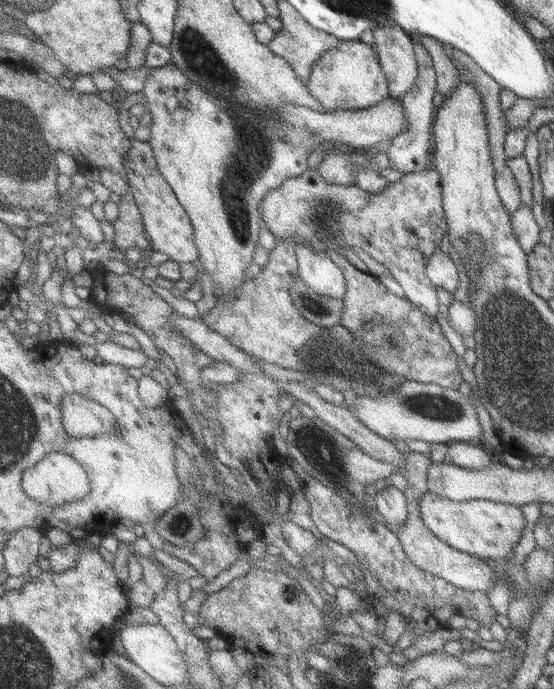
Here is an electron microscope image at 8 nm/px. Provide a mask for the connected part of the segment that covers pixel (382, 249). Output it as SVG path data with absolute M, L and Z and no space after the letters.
M312 169L307 170L302 176L298 178L291 178L289 181L281 184L280 188L271 190L262 202L261 212L265 223L265 226L271 230L271 233L281 242L292 242L296 244L304 244L311 248L314 252L325 253L325 255L331 255L334 252L339 252L338 249L341 248L349 251L353 251L351 247L358 247L362 249L365 253L369 254L370 257L374 258L377 262L383 264L385 268L390 271L390 274L404 290L405 297L414 306L420 308L427 315L435 317L439 313L439 296L437 296L437 286L429 280L427 275L427 265L429 264L429 259L431 255L439 249L441 240L443 236L448 235L448 220L444 217L444 186L440 176L440 172L437 170L423 170L422 172L413 172L411 174L403 175L399 180L395 181L393 184L388 184L388 186L379 193L369 193L368 191L362 190L357 184L340 186L333 185L331 182L327 182L322 178L319 170Z

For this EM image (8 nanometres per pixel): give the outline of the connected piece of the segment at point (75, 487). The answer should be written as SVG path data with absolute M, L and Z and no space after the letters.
M47 454L35 468L29 468L24 474L22 482L26 494L49 507L59 507L71 501L85 499L91 493L88 472L67 454Z

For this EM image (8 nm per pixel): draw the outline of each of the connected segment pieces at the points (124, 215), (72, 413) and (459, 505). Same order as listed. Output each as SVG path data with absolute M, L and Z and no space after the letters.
M129 192L122 198L119 219L113 224L115 237L114 244L125 253L127 249L152 250L151 242L145 233L144 220L137 207L133 194Z
M66 394L62 400L62 414L65 430L69 430L75 438L99 434L121 436L120 421L113 411L90 396Z
M427 491L419 501L421 518L433 534L449 543L457 550L480 559L502 560L512 556L512 548L517 545L523 532L525 520L518 506L511 506L481 499L455 502Z

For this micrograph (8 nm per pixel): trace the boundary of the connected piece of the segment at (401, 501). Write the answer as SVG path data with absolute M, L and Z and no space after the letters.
M387 485L376 493L375 502L376 510L387 522L389 530L395 532L401 524L407 522L409 507L403 490Z

